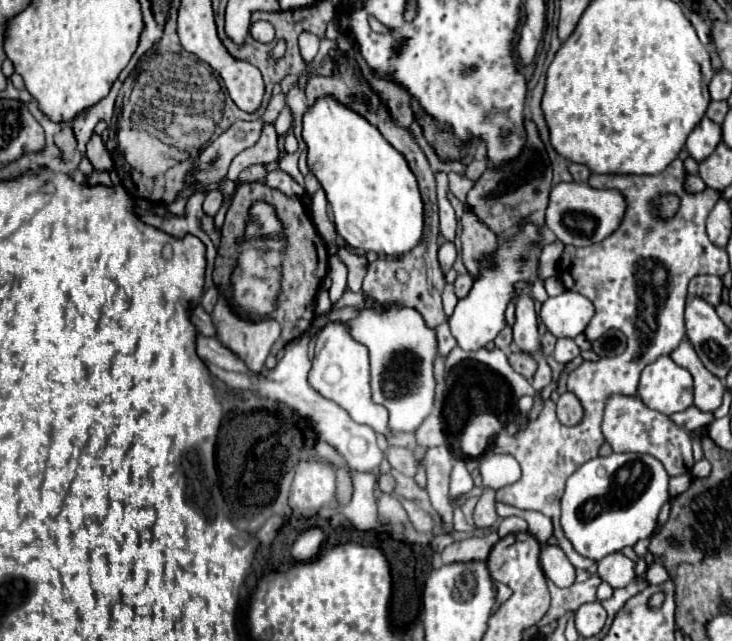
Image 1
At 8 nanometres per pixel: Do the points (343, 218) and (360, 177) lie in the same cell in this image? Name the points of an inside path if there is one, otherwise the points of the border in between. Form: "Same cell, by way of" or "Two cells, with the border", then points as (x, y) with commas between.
Same cell, by way of (353, 198)

